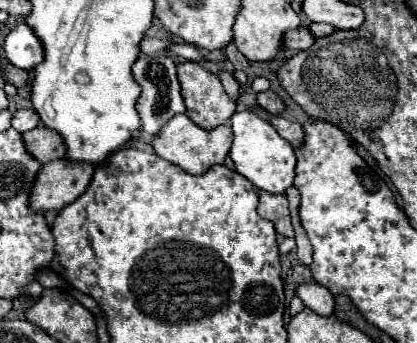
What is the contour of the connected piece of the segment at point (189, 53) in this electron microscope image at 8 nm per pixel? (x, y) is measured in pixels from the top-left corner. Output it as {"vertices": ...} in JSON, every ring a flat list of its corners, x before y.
{"vertices":[[184,42,170,46,170,50,174,50,174,54,178,54,178,56,182,56,186,60,206,60,196,46,190,46,190,44,184,44]]}

